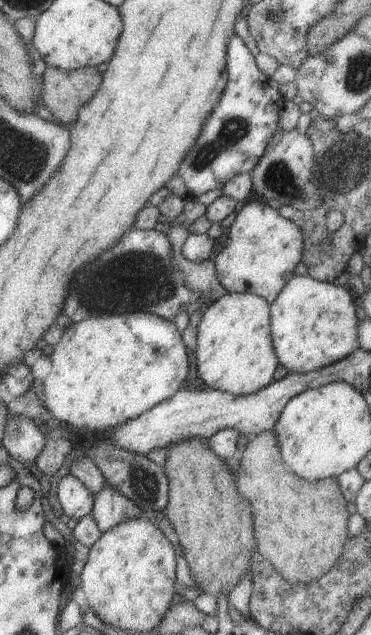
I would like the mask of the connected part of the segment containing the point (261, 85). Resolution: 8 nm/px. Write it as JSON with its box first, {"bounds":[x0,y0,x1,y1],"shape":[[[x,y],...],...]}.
{"bounds":[176,37,284,197],"shape":[[[239,37],[230,38],[226,66],[226,90],[204,121],[192,148],[183,156],[176,174],[194,197],[214,188],[221,190],[227,180],[238,173],[250,174],[270,136],[279,127],[279,112],[284,100],[278,93],[278,85],[258,70],[254,57]]]}

